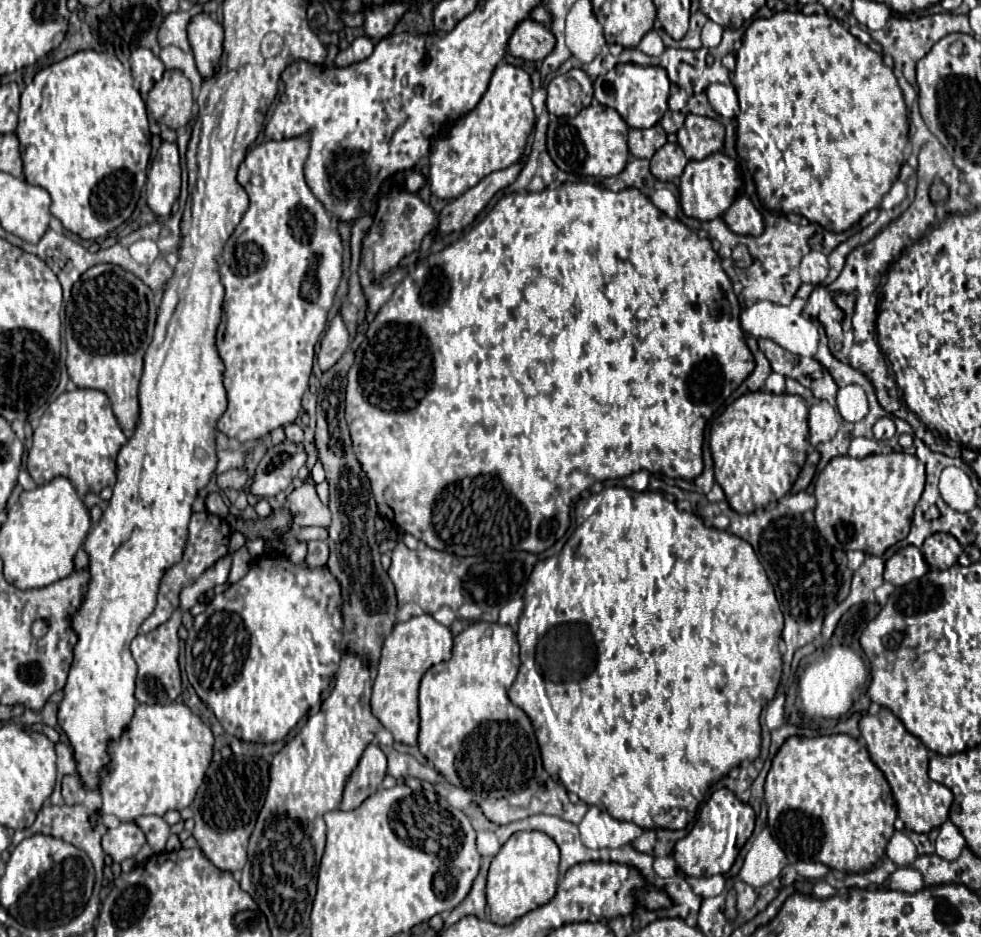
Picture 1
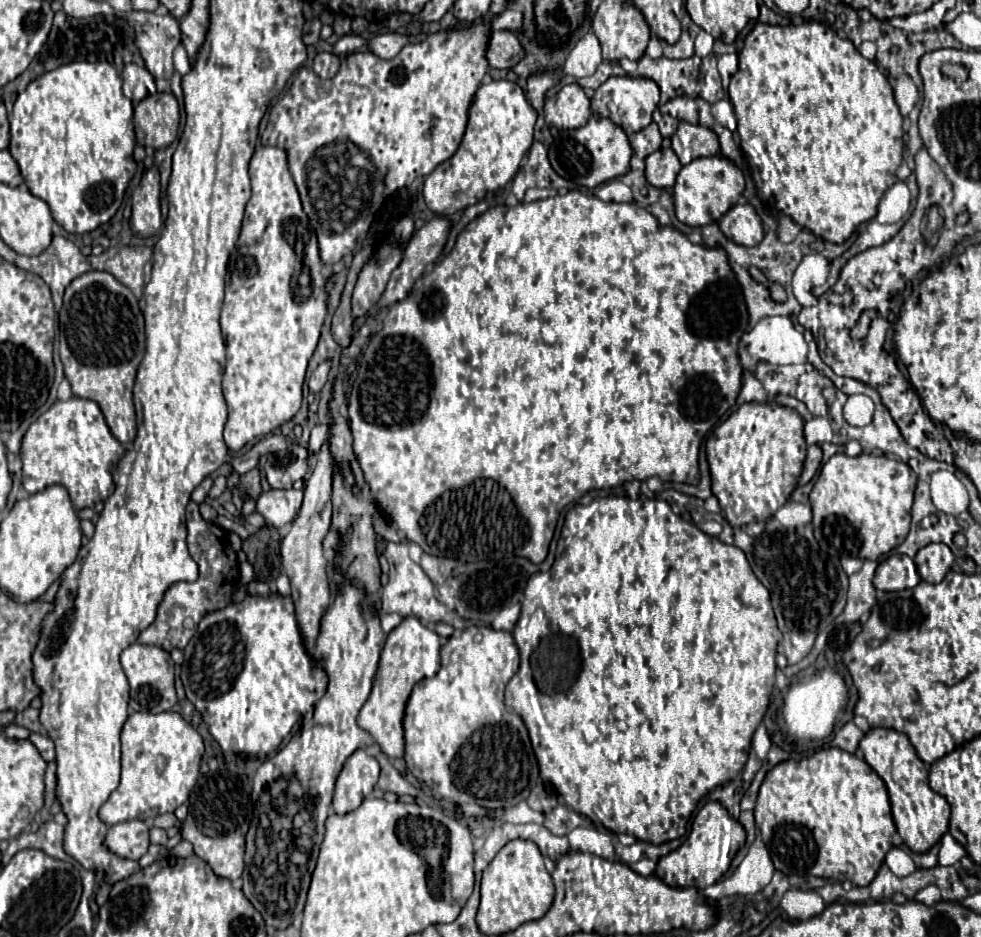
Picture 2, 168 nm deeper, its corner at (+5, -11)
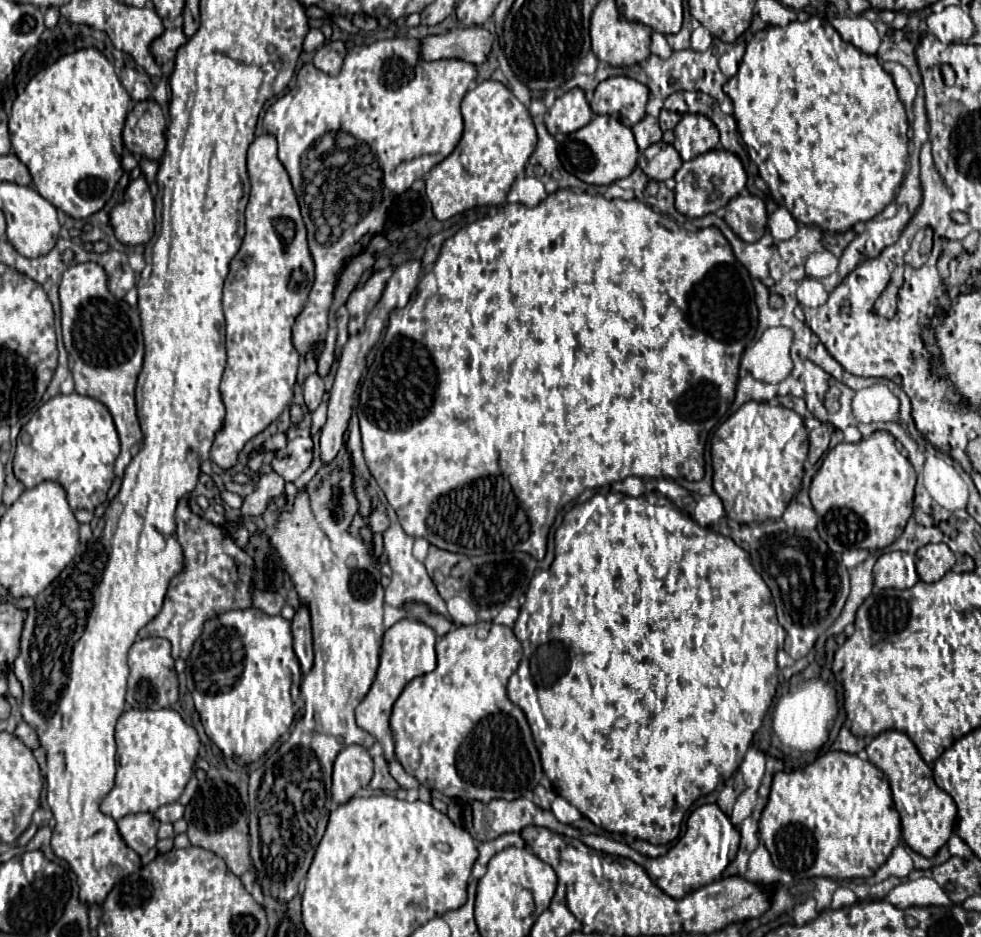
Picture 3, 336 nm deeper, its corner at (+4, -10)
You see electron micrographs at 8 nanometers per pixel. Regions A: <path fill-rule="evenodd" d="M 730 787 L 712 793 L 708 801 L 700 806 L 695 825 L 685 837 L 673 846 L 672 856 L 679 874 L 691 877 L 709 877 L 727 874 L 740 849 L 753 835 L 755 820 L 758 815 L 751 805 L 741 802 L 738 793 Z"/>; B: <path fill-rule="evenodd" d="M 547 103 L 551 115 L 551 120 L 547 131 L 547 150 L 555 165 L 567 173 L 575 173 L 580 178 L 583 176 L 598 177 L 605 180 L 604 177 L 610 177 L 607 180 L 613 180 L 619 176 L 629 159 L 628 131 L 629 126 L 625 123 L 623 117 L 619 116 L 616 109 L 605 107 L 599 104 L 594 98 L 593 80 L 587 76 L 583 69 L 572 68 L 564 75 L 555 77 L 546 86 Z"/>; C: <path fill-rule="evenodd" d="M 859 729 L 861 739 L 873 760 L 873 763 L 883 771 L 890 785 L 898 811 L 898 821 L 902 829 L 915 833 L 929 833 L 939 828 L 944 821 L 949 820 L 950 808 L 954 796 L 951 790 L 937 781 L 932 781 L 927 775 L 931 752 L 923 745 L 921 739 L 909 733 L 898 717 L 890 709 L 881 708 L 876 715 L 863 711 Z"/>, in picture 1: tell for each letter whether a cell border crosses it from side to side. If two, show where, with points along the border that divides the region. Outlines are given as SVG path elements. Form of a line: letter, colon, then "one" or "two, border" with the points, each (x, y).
A: one
B: two, border (594, 98), (585, 108), (573, 116), (562, 115), (553, 117)
C: one

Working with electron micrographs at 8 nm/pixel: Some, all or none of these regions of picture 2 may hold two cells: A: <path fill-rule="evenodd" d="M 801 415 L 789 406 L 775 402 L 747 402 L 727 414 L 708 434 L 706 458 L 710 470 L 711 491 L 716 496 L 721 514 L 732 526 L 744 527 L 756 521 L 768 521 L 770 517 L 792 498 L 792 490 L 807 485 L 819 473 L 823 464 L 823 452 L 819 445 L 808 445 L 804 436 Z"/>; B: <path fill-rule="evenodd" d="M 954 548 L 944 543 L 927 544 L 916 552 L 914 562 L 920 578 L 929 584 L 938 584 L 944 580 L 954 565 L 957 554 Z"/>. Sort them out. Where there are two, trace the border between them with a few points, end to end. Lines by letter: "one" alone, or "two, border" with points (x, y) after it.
A: two, border (809, 445), (806, 449), (797, 486)
B: one

